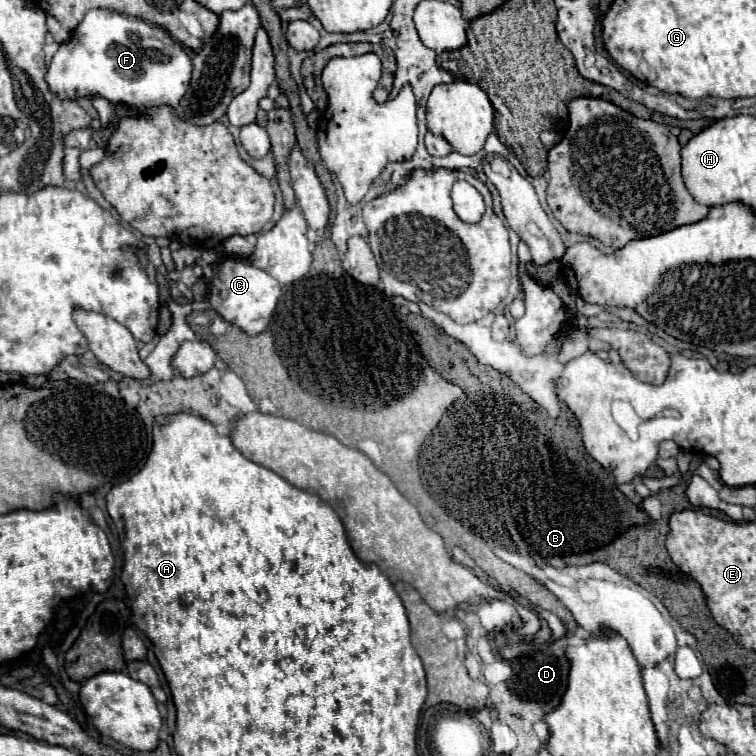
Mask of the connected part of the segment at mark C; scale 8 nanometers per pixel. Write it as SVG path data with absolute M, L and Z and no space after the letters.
M225 259L219 265L217 275L211 279L211 291L209 291L211 307L225 321L241 327L249 335L259 335L267 329L279 297L281 297L281 285L277 283L277 279L273 279L265 271L251 267L247 263L241 263L237 259Z

